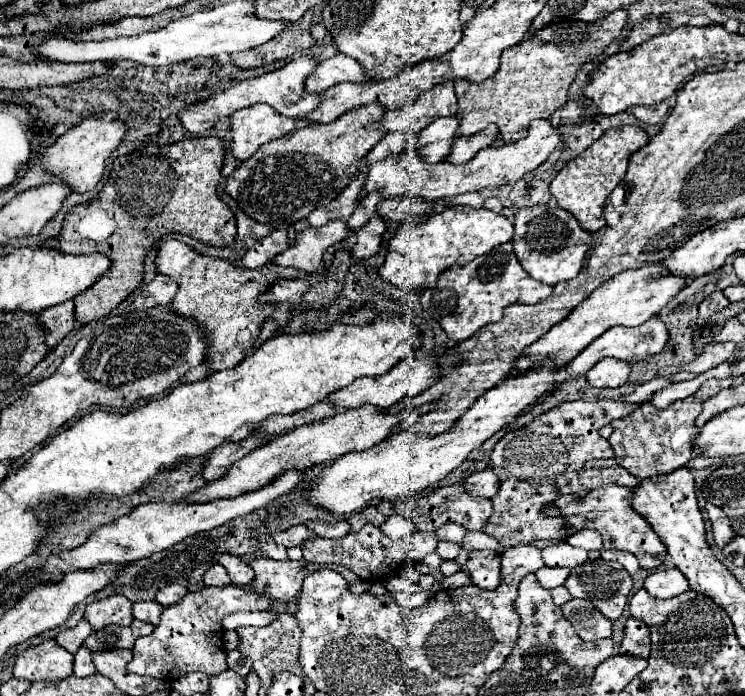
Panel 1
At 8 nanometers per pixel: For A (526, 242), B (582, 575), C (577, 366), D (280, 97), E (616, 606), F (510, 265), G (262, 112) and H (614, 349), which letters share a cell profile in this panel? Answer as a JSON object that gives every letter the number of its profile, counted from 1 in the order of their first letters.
{"A":1,"B":2,"C":3,"D":4,"E":2,"F":5,"G":6,"H":3}

